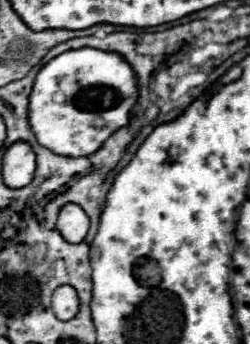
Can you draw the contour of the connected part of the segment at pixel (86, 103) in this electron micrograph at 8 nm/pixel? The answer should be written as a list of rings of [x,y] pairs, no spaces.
[[[83,47],[61,53],[37,73],[29,97],[29,123],[43,147],[57,155],[85,157],[95,153],[117,129],[129,125],[137,101],[137,73],[125,57]]]

